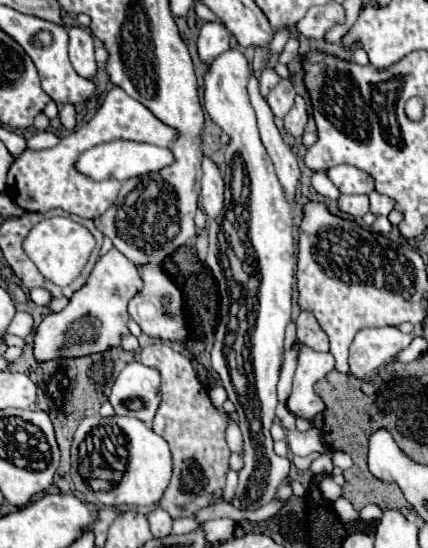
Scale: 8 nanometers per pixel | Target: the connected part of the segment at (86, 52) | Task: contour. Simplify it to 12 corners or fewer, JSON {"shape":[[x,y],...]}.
{"shape":[[70,27],[68,53],[74,71],[94,79],[92,35]]}

